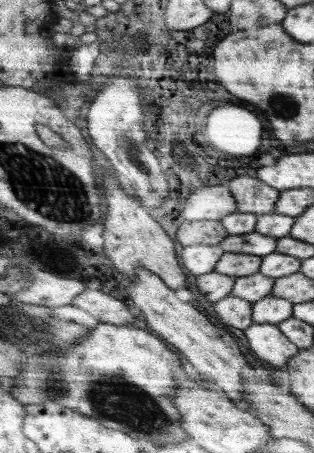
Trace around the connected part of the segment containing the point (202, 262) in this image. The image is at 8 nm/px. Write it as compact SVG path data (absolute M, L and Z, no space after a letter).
M219 244L213 245L193 245L183 247L182 263L184 267L192 273L199 276L215 271L215 266L218 265L219 259L224 254L223 248Z

